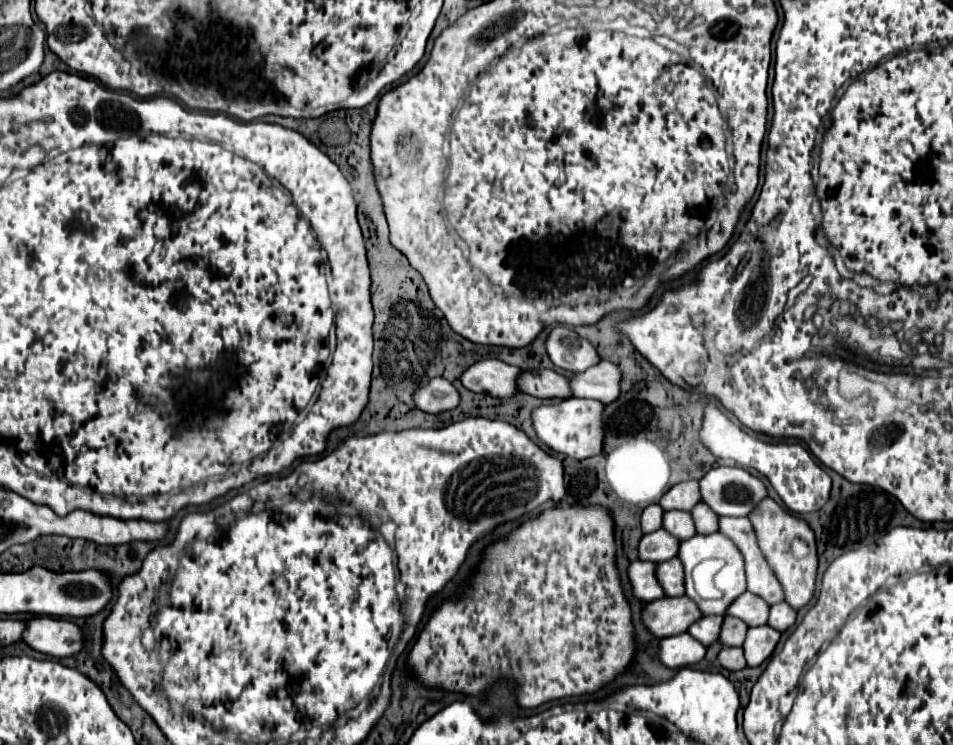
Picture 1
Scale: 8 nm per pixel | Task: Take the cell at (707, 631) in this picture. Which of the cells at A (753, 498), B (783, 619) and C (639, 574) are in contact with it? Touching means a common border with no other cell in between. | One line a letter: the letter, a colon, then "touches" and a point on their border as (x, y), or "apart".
A: apart
B: apart
C: apart

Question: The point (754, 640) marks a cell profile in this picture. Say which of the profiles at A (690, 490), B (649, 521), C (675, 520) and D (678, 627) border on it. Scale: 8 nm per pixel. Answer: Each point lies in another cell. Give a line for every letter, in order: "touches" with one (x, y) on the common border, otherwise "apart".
A: apart
B: apart
C: apart
D: apart

